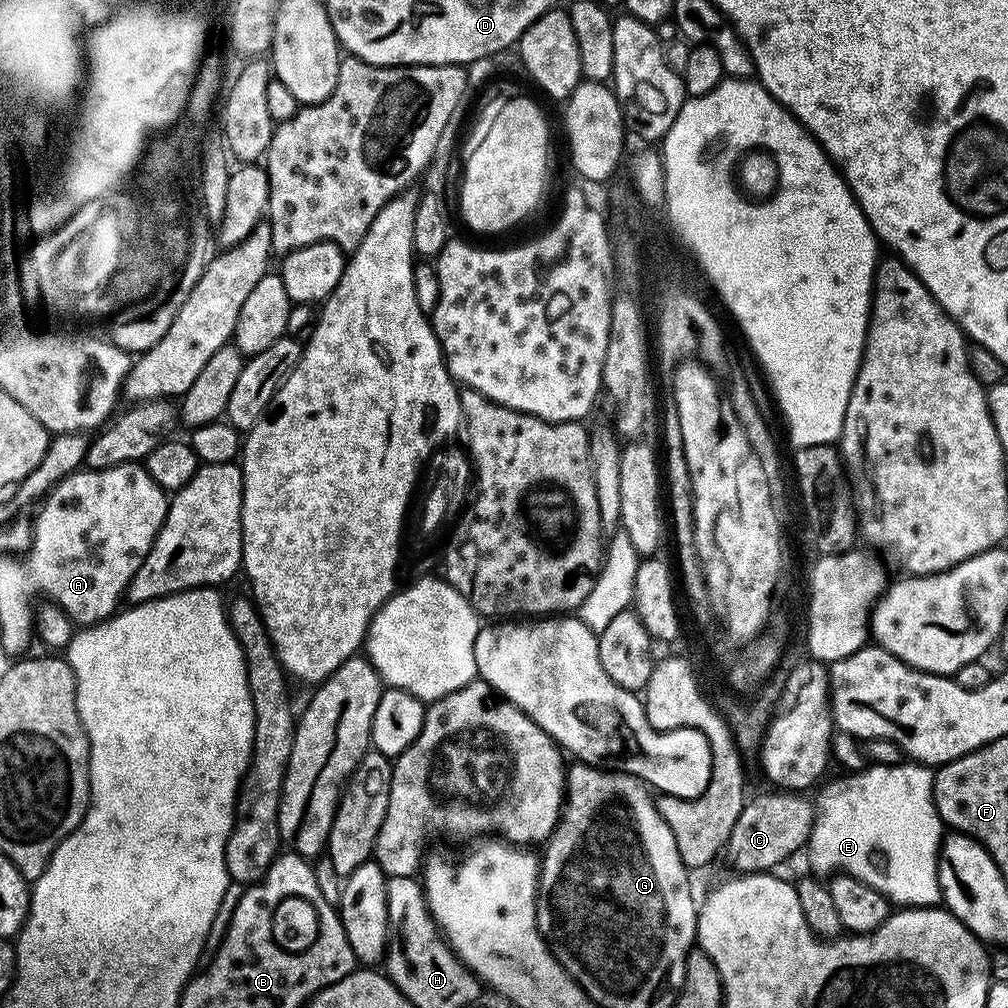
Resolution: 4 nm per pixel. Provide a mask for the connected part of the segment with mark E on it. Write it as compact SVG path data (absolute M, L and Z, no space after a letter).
M905 762L894 766L872 764L863 772L841 775L841 780L832 780L814 800L815 816L812 833L806 845L811 871L816 874L843 874L853 876L866 886L878 890L893 905L905 908L930 908L941 903L938 882L938 858L940 842L946 828L936 813L932 797L931 767Z

